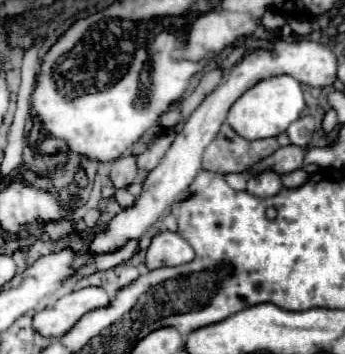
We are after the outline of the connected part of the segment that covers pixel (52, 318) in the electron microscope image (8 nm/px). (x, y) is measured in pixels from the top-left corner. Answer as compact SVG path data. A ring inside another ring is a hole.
M83 288L79 292L69 292L55 304L37 312L33 318L33 328L41 336L61 338L81 320L81 316L95 308L105 308L107 304L111 304L111 296L103 288Z

